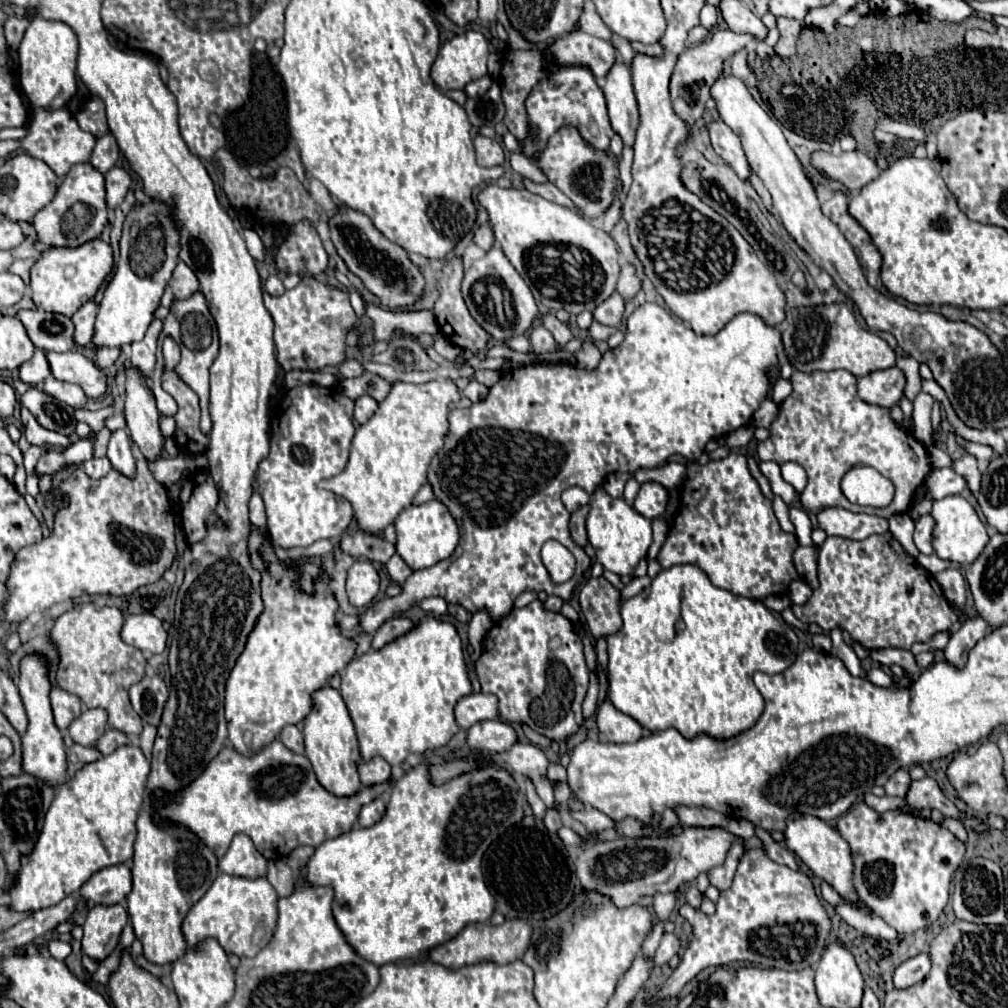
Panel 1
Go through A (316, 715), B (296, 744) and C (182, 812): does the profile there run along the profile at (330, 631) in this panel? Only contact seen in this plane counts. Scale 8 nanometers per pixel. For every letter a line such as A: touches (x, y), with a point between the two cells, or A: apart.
A: touches (311, 699)
B: touches (285, 726)
C: touches (253, 753)

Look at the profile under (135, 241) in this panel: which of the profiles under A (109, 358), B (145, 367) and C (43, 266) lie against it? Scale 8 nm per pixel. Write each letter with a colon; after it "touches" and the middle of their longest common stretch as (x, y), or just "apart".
A: touches (108, 347)
B: touches (145, 332)
C: touches (81, 306)

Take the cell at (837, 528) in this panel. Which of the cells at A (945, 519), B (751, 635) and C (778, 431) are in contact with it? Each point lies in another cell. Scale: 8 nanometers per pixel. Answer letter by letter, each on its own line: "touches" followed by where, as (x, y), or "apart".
A: apart
B: apart
C: touches (852, 511)

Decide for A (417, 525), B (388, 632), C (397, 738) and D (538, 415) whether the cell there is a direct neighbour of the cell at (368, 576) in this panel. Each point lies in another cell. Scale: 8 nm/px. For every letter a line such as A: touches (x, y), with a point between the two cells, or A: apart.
A: apart
B: apart
C: apart
D: touches (371, 603)

